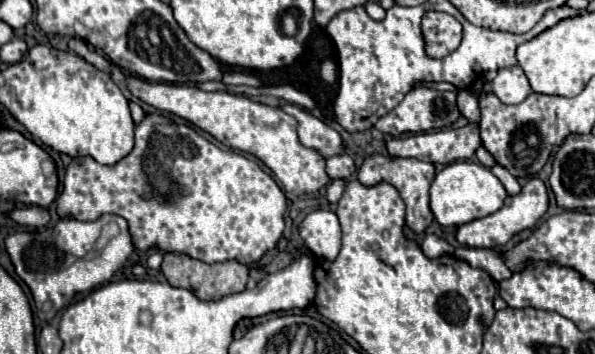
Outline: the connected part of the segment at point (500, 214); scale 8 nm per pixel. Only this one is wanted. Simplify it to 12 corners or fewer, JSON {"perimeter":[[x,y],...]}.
{"perimeter":[[532,178],[504,206],[458,226],[470,248],[504,246],[548,208],[546,186]]}

